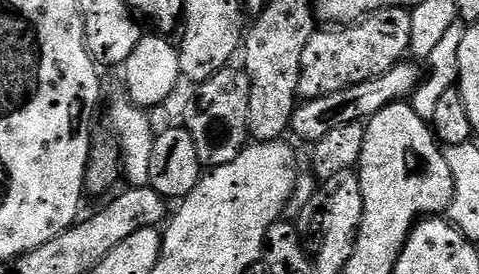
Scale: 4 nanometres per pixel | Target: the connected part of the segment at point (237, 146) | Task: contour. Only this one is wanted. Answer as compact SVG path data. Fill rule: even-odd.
M228 68L219 70L209 80L198 83L195 90L187 98L187 107L183 110L182 125L193 136L193 144L197 144L199 165L203 168L212 168L227 165L236 160L238 154L248 145L247 121L249 120L249 76L242 68Z

